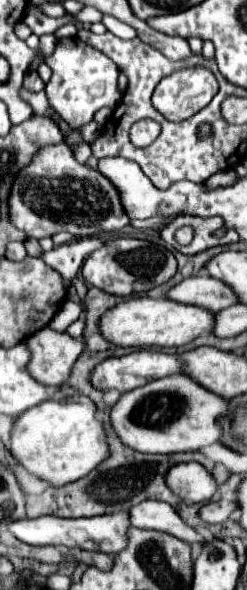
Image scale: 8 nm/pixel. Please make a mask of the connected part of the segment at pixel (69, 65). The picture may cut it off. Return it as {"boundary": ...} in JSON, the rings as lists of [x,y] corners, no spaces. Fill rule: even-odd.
{"boundary":[[[63,38],[57,42],[55,52],[45,62],[53,70],[53,76],[45,86],[49,104],[73,130],[89,124],[89,120],[99,108],[103,106],[115,108],[119,104],[121,100],[121,92],[117,90],[119,68],[113,60],[109,60],[103,52],[95,50],[93,46],[77,38]]]}

